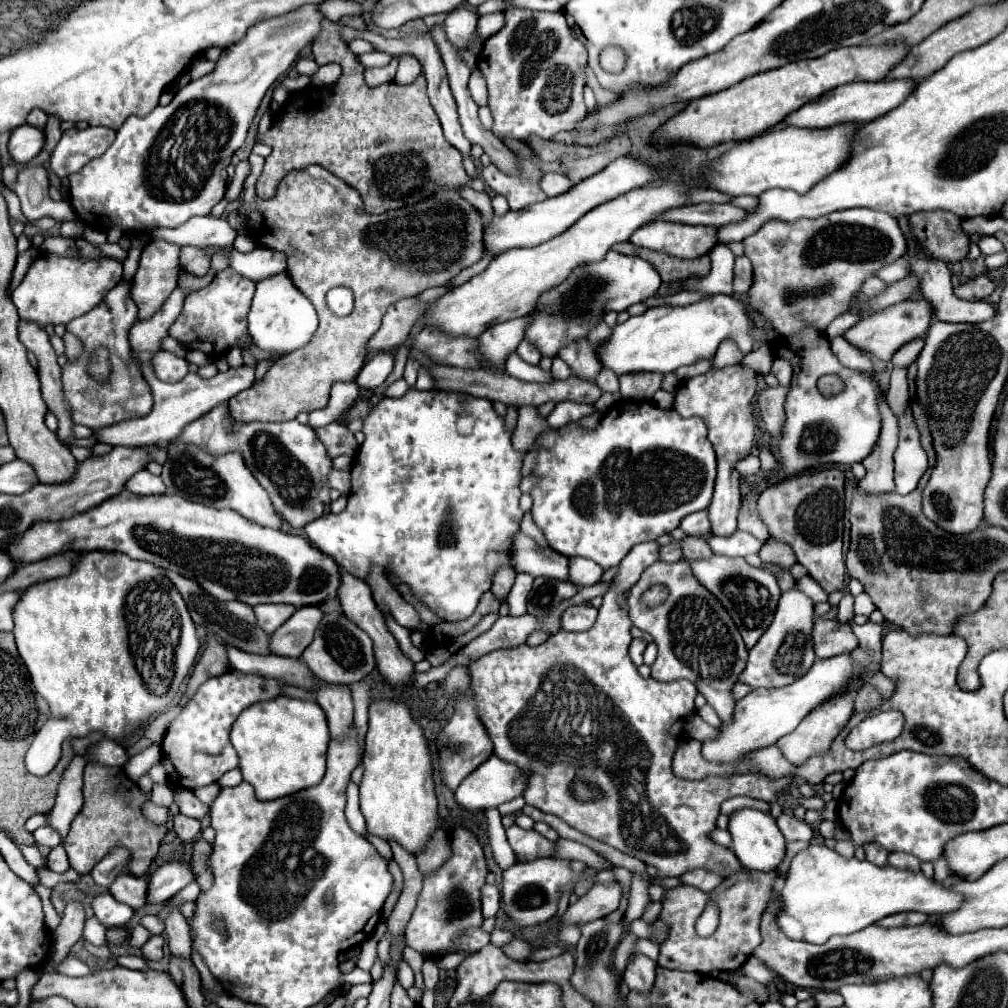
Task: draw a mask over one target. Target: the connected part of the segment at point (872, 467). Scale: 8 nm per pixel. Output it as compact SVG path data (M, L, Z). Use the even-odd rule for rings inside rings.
M882 396L878 400L878 408L882 416L882 432L870 456L862 460L868 474L864 476L864 480L858 482L858 486L870 494L894 490L894 458L892 456L898 446L898 420L888 408L886 400L882 400Z

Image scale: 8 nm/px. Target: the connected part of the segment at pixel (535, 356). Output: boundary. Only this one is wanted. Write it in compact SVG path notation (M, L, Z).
M522 340L520 342L520 346L518 346L518 354L522 356L522 360L526 360L528 364L532 364L532 366L538 366L538 362L540 362L540 358L542 358L542 354L540 354L540 350L530 342L530 340Z

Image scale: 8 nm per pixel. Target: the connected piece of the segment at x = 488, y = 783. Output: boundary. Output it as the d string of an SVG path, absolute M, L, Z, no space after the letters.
M492 756L458 786L456 802L466 810L498 808L498 804L522 796L526 778L528 776L516 764Z

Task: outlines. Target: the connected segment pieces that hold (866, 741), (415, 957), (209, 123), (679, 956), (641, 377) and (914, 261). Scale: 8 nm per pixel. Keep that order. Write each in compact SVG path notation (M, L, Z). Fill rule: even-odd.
M882 712L860 722L846 738L848 746L876 746L882 742L892 742L902 734L904 716L900 712Z
M406 946L403 951L403 960L406 960L408 964L414 971L415 983L414 986L417 987L421 992L424 990L424 981L422 976L422 965L425 958L422 954L416 952L411 947Z
M306 4L304 8L292 10L292 12L284 14L284 16L276 16L276 18L268 18L268 20L256 22L254 26L250 26L250 30L246 32L246 36L244 36L242 40L238 40L238 42L232 44L230 48L224 48L224 50L222 50L222 56L220 56L218 66L216 66L214 72L210 72L210 74L206 74L206 76L202 76L202 78L198 78L198 80L192 80L188 86L184 86L182 90L178 90L176 96L174 96L174 100L172 100L168 106L156 106L156 108L154 108L148 116L144 116L144 118L140 118L140 116L130 116L130 118L122 124L122 128L116 132L116 140L112 142L112 146L110 146L100 158L94 158L94 160L92 160L90 164L86 164L80 172L68 176L70 188L72 188L70 204L72 204L74 212L78 214L78 218L80 218L86 226L96 228L96 230L100 230L100 232L108 232L108 230L120 226L126 234L142 234L142 232L146 232L146 228L160 228L160 226L164 226L164 228L176 228L176 226L184 224L186 220L190 220L192 216L210 214L212 208L214 208L214 206L224 198L224 194L226 194L226 182L228 182L226 168L228 168L228 164L230 164L232 154L244 144L248 126L250 126L250 122L252 122L252 118L254 118L254 114L256 114L256 110L258 110L258 106L260 106L260 102L262 102L266 90L268 90L278 78L282 78L282 76L296 64L300 50L306 48L308 44L312 44L312 42L318 38L320 30L322 30L322 20L324 20L324 16L320 14L320 6L318 6L318 4Z
M744 870L740 874L734 874L722 880L722 884L710 894L700 892L694 886L680 886L680 888L668 890L662 900L664 908L662 908L660 918L670 926L670 936L664 944L660 944L658 964L664 968L690 970L690 972L702 972L702 974L708 974L712 970L720 970L720 972L738 970L754 952L754 948L762 942L760 916L772 894L772 886L776 878L778 878L778 872L762 874L762 872ZM710 902L718 906L720 922L712 936L698 938L694 926L700 914L704 912L706 904Z
M634 372L620 376L620 392L630 400L650 400L662 384L662 374L658 372Z
M908 244L908 256L910 256L912 270L920 278L920 292L936 308L936 318L938 320L978 324L978 322L984 322L984 320L992 320L994 318L996 310L988 302L984 302L984 300L966 302L966 300L960 300L960 298L954 296L954 288L952 288L952 282L950 282L950 270L948 270L946 264L942 264L940 260L926 260L926 256L922 256L922 252L918 252L918 248L914 248L914 244Z

